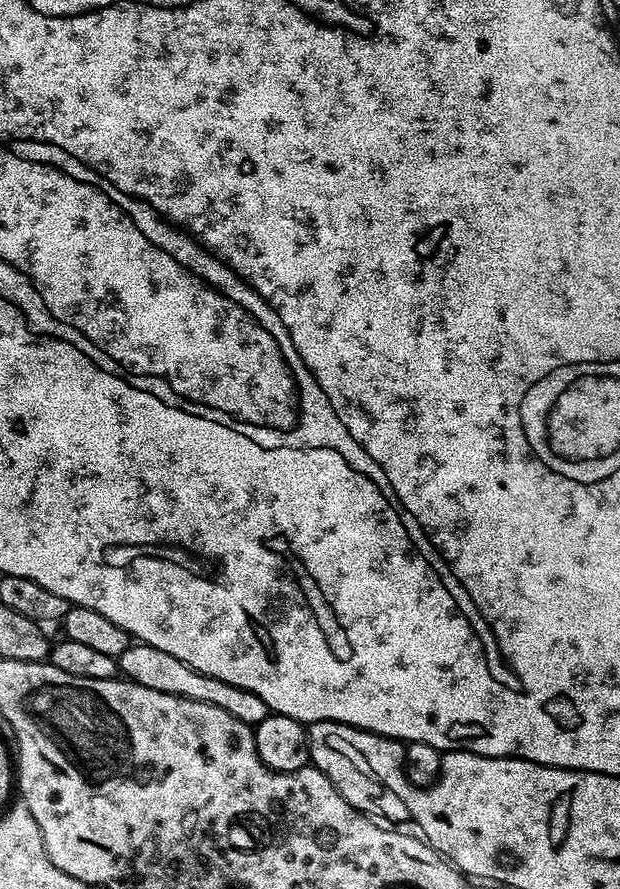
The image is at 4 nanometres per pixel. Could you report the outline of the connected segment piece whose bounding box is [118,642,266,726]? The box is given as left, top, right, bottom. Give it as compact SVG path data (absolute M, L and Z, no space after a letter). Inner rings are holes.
M129 643L125 652L118 658L118 672L125 680L133 680L138 686L147 686L149 690L162 690L162 694L174 694L186 698L198 698L198 702L206 702L226 710L226 714L234 714L244 724L255 726L264 721L266 709L258 694L250 694L238 686L230 686L230 682L222 682L218 678L210 678L198 670L194 670L186 662L174 658L174 654L166 654L155 646Z

